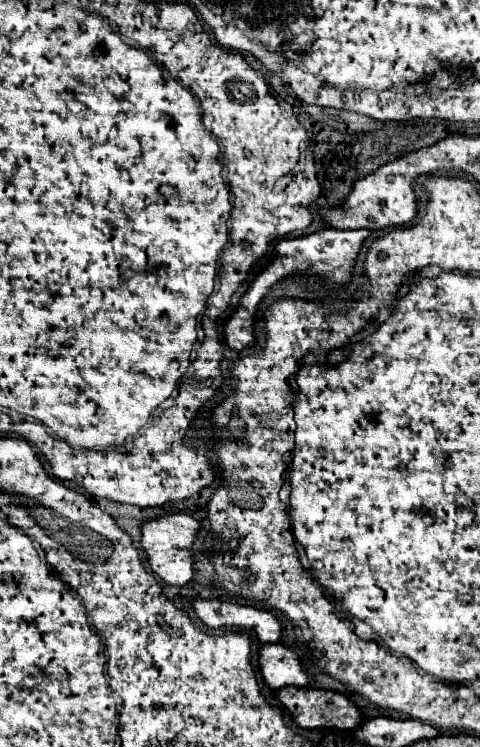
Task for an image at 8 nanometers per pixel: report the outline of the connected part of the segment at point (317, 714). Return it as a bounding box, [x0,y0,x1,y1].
[275,687,361,731]

